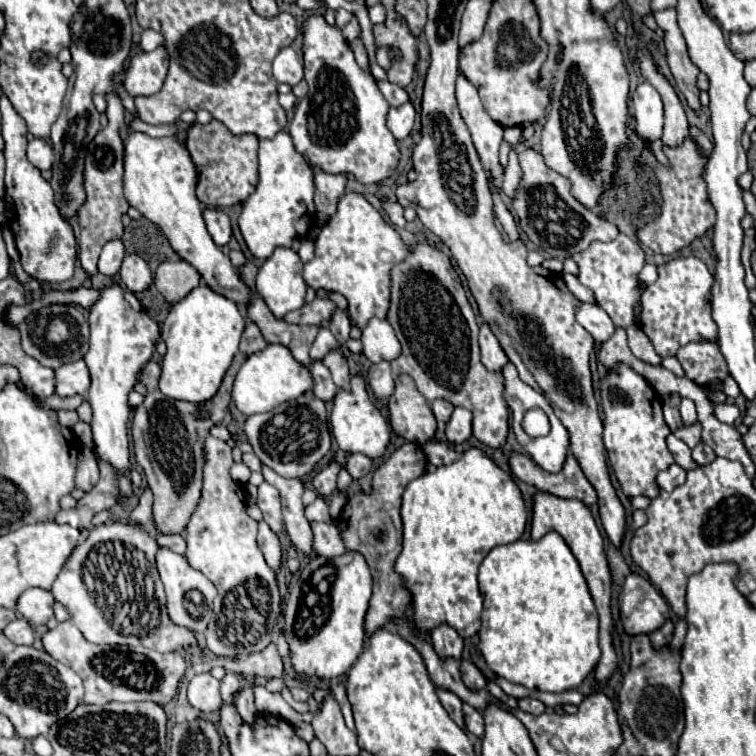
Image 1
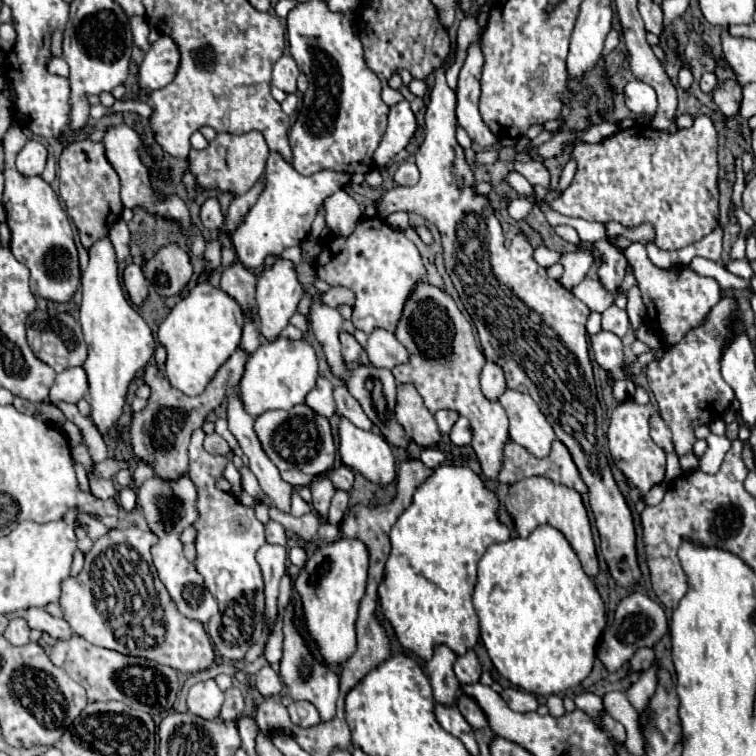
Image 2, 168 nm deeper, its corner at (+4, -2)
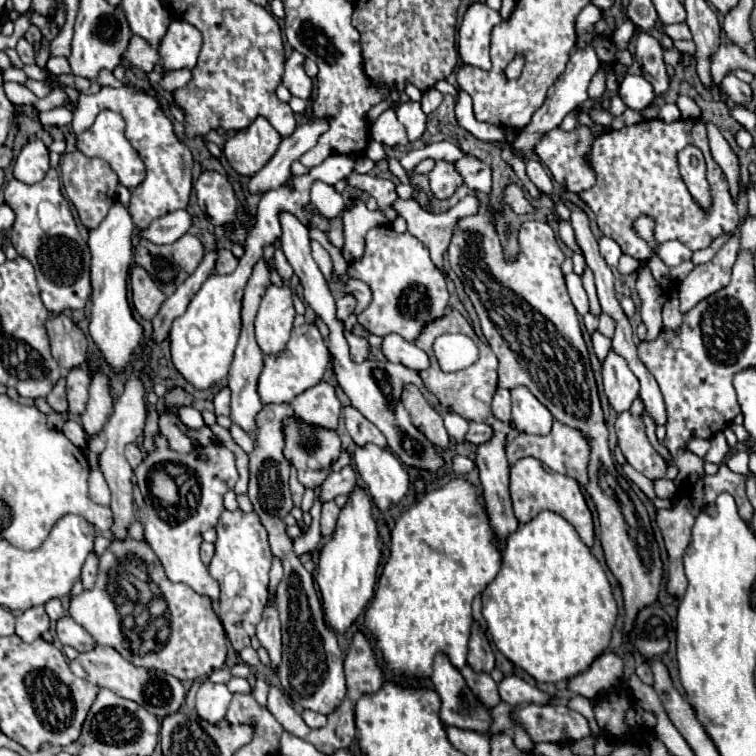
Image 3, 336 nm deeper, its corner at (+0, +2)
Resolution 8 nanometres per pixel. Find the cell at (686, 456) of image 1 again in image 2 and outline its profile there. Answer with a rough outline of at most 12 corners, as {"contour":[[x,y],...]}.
{"contour":[[656,414],[650,422],[650,436],[664,452],[676,452],[672,434]]}

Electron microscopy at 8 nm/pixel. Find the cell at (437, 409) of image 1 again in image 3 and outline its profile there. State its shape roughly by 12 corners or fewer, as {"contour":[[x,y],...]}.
{"contour":[[452,412],[444,414],[450,438],[462,444],[468,420]]}

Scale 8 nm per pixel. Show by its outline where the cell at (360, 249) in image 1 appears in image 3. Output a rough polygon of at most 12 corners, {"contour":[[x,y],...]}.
{"contour":[[376,226],[348,276],[372,288],[358,322],[414,342],[448,308],[410,232]]}

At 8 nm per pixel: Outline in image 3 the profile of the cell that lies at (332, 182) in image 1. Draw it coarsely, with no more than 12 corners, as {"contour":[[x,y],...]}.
{"contour":[[356,200],[342,212],[342,256],[348,264],[364,254],[370,228],[390,224],[382,210],[370,212]]}

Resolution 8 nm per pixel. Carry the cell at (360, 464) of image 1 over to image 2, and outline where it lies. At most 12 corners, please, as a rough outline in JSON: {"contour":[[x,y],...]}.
{"contour":[[348,466],[330,470],[330,480],[340,490],[350,490],[354,472]]}

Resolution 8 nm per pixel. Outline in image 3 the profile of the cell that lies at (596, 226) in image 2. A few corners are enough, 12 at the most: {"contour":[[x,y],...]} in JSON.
{"contour":[[738,236],[678,284],[680,312],[730,282]]}

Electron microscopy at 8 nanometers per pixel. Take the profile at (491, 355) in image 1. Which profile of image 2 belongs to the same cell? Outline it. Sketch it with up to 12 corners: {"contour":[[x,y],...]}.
{"contour":[[486,358],[480,384],[486,398],[506,390],[504,370]]}

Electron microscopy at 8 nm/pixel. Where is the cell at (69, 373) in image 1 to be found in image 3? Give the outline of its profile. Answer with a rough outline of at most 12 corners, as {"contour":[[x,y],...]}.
{"contour":[[74,368],[68,380],[68,412],[80,416],[88,404],[90,374]]}

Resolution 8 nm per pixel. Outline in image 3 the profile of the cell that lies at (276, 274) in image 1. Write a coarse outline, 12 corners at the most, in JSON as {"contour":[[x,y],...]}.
{"contour":[[272,284],[254,320],[262,356],[286,348],[294,304]]}

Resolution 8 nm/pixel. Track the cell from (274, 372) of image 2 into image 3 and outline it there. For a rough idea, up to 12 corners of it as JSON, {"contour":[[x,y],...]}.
{"contour":[[314,324],[296,328],[264,358],[264,404],[292,402],[316,386],[330,350]]}

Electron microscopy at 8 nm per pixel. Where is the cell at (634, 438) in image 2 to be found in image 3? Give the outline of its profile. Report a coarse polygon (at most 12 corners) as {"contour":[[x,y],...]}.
{"contour":[[622,412],[618,446],[626,462],[650,480],[666,462],[650,446],[642,418]]}

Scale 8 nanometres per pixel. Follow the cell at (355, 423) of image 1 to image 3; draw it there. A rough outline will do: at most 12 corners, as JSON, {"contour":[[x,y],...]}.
{"contour":[[356,448],[352,458],[382,512],[410,490],[392,452]]}

